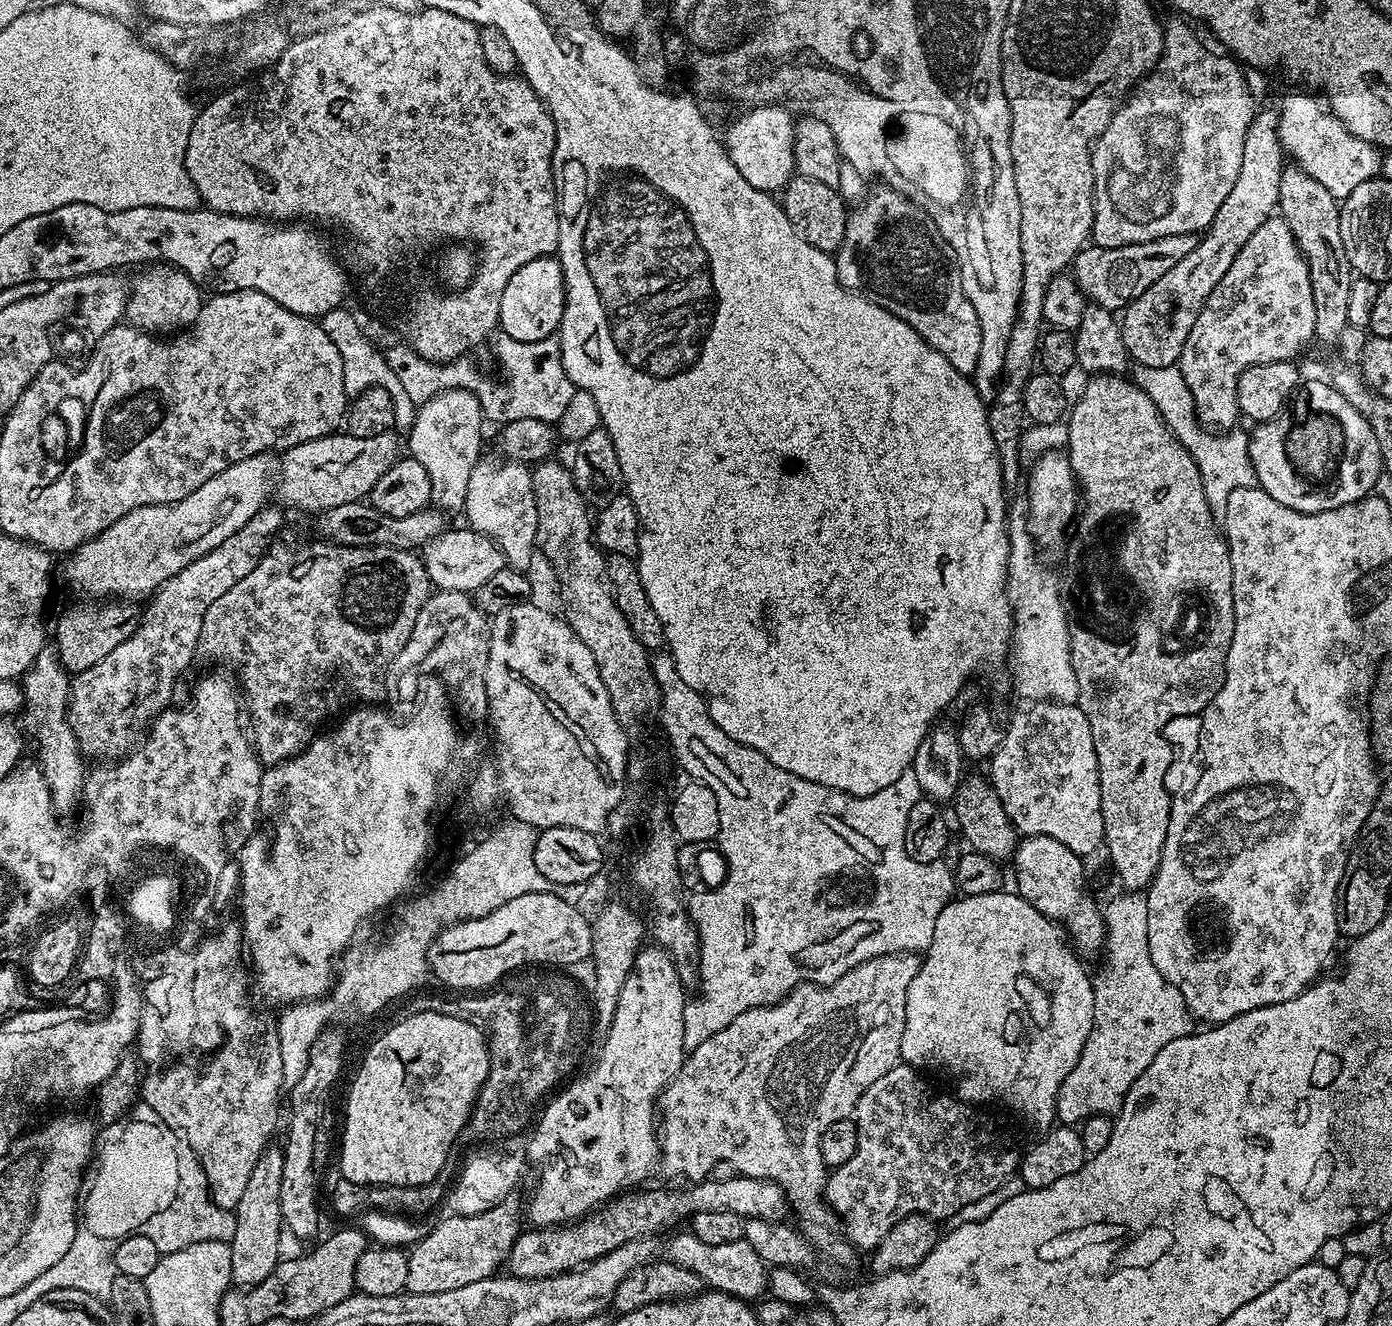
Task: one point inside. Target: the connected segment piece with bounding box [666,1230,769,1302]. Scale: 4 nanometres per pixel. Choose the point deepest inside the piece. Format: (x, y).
(734, 1268)

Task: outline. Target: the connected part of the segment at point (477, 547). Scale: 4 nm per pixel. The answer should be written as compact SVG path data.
M467 526L449 527L422 545L422 559L428 579L441 592L467 592L475 594L478 586L486 586L498 570L506 567L502 550L489 536Z

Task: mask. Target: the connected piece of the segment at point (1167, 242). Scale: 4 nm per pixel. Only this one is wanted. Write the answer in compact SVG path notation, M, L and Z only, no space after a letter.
M1167 235L1150 242L1130 243L1120 247L1098 247L1090 244L1081 249L1072 263L1072 276L1085 297L1111 312L1118 312L1139 294L1162 278L1175 263L1186 258L1196 245L1197 235Z

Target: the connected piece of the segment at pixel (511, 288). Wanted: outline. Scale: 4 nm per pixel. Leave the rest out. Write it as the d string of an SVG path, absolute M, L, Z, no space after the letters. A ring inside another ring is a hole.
M543 256L534 262L526 262L502 293L500 328L503 335L518 338L518 342L538 342L547 336L557 335L564 313L564 275L559 259Z

